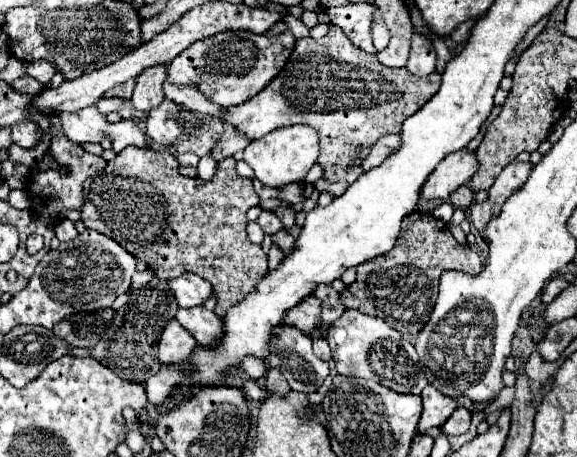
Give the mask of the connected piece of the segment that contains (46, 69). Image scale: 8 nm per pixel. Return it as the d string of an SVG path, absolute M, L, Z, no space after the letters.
M45 59L31 61L31 63L27 65L27 75L45 85L45 83L49 83L51 77L55 75L55 67L53 67L49 61L45 61Z

